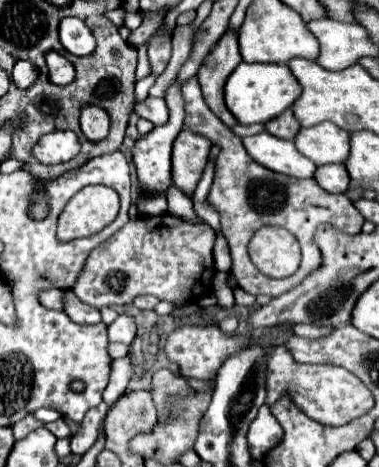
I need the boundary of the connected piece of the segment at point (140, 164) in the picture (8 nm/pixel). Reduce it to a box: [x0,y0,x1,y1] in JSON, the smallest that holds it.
[132,82,184,196]

